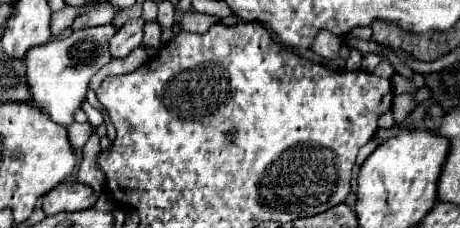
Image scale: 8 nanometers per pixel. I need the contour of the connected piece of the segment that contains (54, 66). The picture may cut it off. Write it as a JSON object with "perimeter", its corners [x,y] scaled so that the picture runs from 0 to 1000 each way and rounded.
{"perimeter":[[[241,105],[224,114],[198,114],[159,140],[146,167],[111,175],[98,202],[76,202],[54,246],[59,281],[59,342],[63,377],[72,395],[72,456],[80,456],[93,491],[111,509],[133,553],[150,553],[159,535],[159,491],[176,474],[176,447],[185,439],[185,412],[193,395],[189,360],[202,325],[180,325],[176,272],[241,272],[237,237],[237,175],[259,123]]]}

